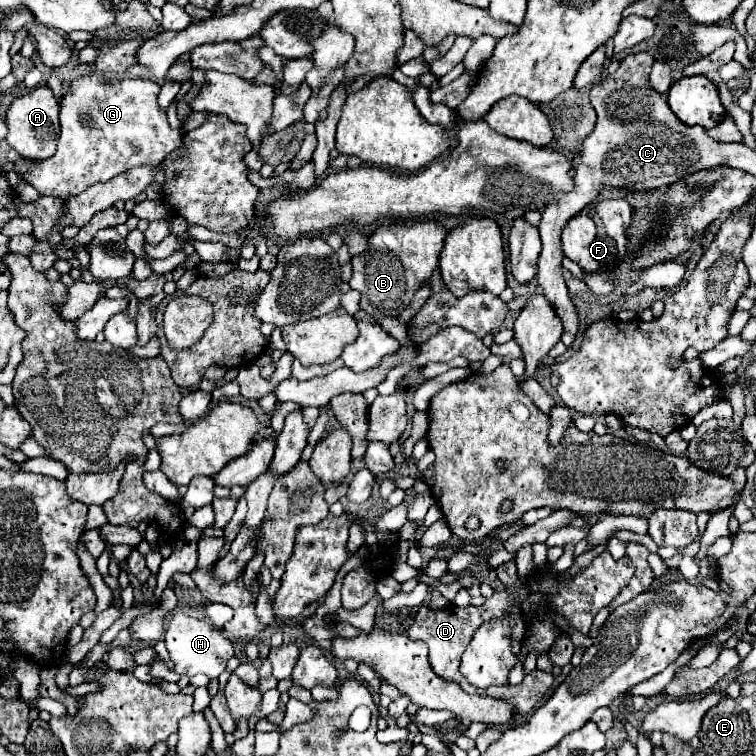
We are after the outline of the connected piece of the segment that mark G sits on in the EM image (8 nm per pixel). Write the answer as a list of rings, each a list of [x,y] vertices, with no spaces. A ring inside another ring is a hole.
[[[83,75],[73,79],[67,95],[61,101],[61,135],[57,139],[57,151],[53,157],[41,161],[37,167],[25,173],[25,181],[33,185],[41,195],[53,197],[73,197],[85,191],[95,183],[107,183],[119,173],[127,169],[147,165],[159,165],[171,151],[179,149],[183,143],[183,133],[173,131],[167,123],[167,115],[161,111],[157,103],[159,85],[149,79],[117,79],[105,81],[103,75]]]

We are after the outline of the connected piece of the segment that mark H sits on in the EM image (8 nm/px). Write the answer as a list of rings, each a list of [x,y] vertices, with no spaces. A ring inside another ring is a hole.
[[[175,611],[169,617],[165,645],[167,645],[169,661],[173,663],[171,671],[179,673],[179,675],[185,673],[189,677],[193,673],[205,673],[207,677],[219,677],[225,671],[227,661],[233,657],[233,645],[223,633],[219,633],[209,621],[189,617],[181,611]]]

